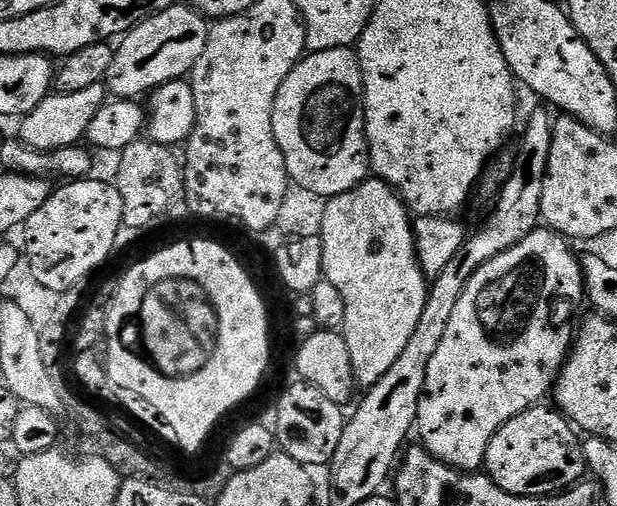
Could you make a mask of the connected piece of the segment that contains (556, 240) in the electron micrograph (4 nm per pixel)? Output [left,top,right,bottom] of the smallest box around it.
[415,226,585,472]

